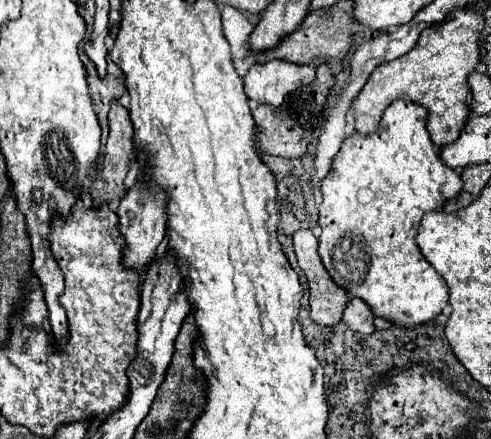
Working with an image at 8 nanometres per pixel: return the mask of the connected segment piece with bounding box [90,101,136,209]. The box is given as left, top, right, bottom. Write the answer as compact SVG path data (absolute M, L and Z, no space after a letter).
M112 101L112 109L108 113L110 119L110 135L106 141L106 149L104 149L104 157L102 157L102 171L98 173L98 177L92 181L90 185L90 195L94 201L94 207L100 209L102 203L112 203L112 201L120 201L126 193L124 187L124 179L128 175L130 165L136 161L136 143L134 143L134 125L130 121L128 109L122 107L118 101Z

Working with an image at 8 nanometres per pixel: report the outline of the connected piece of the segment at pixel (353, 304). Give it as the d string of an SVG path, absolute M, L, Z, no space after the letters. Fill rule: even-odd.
M352 299L350 303L348 303L348 307L346 307L346 311L344 311L344 323L346 325L350 325L350 329L354 329L354 331L358 331L358 333L362 333L362 335L370 335L370 333L374 333L376 331L376 327L374 327L374 313L372 313L372 309L368 307L368 305L364 305L364 301L362 299Z

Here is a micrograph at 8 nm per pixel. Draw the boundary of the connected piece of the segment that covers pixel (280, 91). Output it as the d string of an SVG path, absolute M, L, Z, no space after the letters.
M272 59L268 63L256 63L244 77L244 91L250 99L268 105L280 105L286 95L304 83L316 79L316 67L296 65L290 61Z

